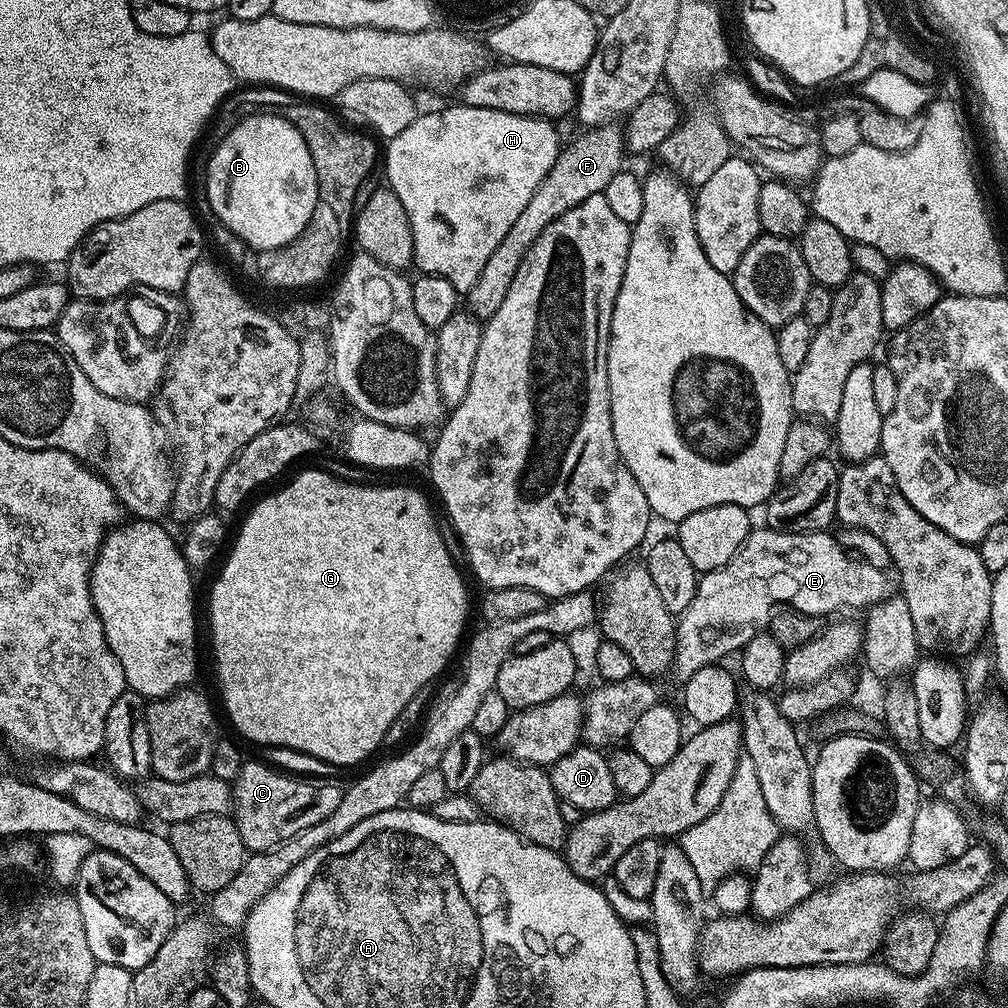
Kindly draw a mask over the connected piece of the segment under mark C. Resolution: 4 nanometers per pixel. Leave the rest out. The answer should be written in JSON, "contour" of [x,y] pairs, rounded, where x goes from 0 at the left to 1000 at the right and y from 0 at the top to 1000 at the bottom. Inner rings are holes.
{"contour":[[[246,753],[239,757],[229,780],[229,809],[247,846],[266,845],[284,835],[284,831],[292,831],[296,823],[304,823],[304,819],[313,819],[319,812],[327,812],[335,801],[339,785],[338,779],[328,778],[325,774],[297,774],[258,754]]]}

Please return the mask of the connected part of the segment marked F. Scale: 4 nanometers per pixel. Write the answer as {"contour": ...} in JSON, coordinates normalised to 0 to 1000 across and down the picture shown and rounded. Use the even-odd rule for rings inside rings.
{"contour":[[[606,121],[588,126],[579,131],[580,135],[572,134],[564,147],[563,144],[557,146],[555,157],[550,161],[550,165],[546,165],[546,173],[538,177],[534,188],[530,188],[530,196],[526,196],[522,208],[518,208],[518,213],[510,219],[510,224],[506,224],[494,248],[486,252],[482,264],[478,264],[478,272],[474,272],[474,280],[470,280],[468,287],[462,291],[463,309],[473,317],[482,319],[488,314],[490,308],[498,304],[502,288],[506,288],[506,280],[510,280],[510,272],[514,272],[518,256],[522,256],[526,244],[534,240],[534,232],[538,232],[538,228],[542,228],[546,220],[558,216],[562,208],[569,208],[573,200],[581,200],[581,196],[596,193],[601,181],[605,181],[605,177],[609,177],[609,173],[613,173],[620,166],[619,132],[614,126],[610,127],[611,125]]]}

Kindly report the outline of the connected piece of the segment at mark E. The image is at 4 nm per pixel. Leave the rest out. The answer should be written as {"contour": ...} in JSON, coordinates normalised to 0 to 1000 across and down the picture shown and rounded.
{"contour":[[[761,522],[755,524],[747,523],[743,527],[742,532],[736,538],[736,542],[728,550],[728,554],[724,554],[724,558],[720,558],[720,562],[716,562],[707,567],[699,567],[690,576],[690,588],[688,589],[688,597],[685,597],[685,601],[681,601],[679,607],[674,608],[671,615],[671,648],[667,654],[669,660],[669,668],[673,673],[672,676],[678,677],[683,675],[688,669],[692,669],[692,665],[696,665],[705,659],[714,659],[717,651],[733,648],[735,643],[740,641],[740,637],[744,637],[744,633],[748,633],[753,627],[759,626],[762,622],[762,614],[765,613],[768,604],[771,601],[781,601],[787,603],[789,607],[795,607],[801,611],[811,613],[818,613],[824,607],[829,607],[832,603],[854,603],[860,604],[862,601],[875,597],[879,592],[886,590],[887,579],[881,576],[882,568],[871,562],[863,562],[858,556],[850,554],[840,544],[836,544],[832,535],[824,527],[815,528],[773,528]]]}

